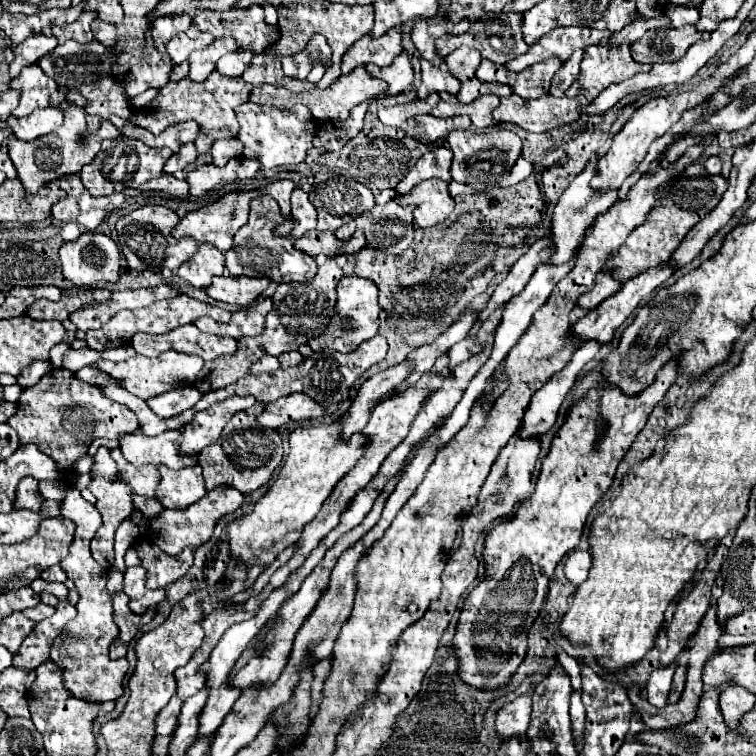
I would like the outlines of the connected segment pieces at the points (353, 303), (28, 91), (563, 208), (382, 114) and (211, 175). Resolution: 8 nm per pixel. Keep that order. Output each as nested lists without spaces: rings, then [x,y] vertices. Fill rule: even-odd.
[[[348,275],[342,277],[338,287],[338,301],[336,301],[336,315],[332,317],[332,323],[326,327],[326,331],[322,335],[318,335],[314,341],[310,341],[310,345],[314,349],[334,349],[340,353],[350,353],[354,351],[362,341],[372,339],[378,333],[378,287],[374,281],[364,279],[364,277],[356,277],[356,275]]]
[[[36,63],[30,67],[24,67],[20,77],[12,81],[12,87],[22,91],[20,105],[14,109],[16,117],[24,117],[36,109],[48,107],[50,95],[58,91],[58,85],[54,83],[54,79],[50,79]]]
[[[588,163],[586,169],[576,175],[576,179],[566,187],[566,191],[560,195],[558,205],[554,207],[552,213],[552,241],[554,241],[554,255],[550,257],[550,263],[570,263],[576,255],[578,249],[578,241],[584,237],[584,231],[592,225],[592,221],[596,219],[596,215],[604,213],[616,199],[618,193],[610,191],[610,193],[596,193],[590,187],[590,179],[596,173],[596,163]]]
[[[395,105],[378,111],[378,117],[382,123],[391,127],[401,127],[408,116],[405,105]]]
[[[202,165],[202,167],[194,169],[194,171],[190,171],[186,181],[190,183],[190,195],[192,197],[204,195],[208,189],[216,189],[216,187],[220,187],[224,183],[222,181],[222,167]]]

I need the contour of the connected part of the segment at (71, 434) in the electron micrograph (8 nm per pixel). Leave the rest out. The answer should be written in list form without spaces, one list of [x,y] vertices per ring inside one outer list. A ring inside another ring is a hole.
[[[50,369],[36,385],[22,389],[18,409],[8,419],[8,425],[16,429],[20,443],[36,443],[60,469],[72,473],[72,463],[88,451],[94,439],[118,439],[124,433],[134,433],[138,429],[138,419],[128,407],[108,399],[100,387],[78,379],[76,373],[68,369]]]

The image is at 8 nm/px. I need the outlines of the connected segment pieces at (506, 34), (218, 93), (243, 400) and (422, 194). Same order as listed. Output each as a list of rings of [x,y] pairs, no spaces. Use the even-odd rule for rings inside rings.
[[[506,13],[490,15],[470,25],[470,29],[462,35],[442,35],[436,41],[436,49],[440,55],[450,55],[460,45],[468,45],[478,49],[484,59],[494,63],[508,63],[528,51],[528,45],[522,39],[522,31],[512,31],[510,25],[502,23]]]
[[[212,71],[204,83],[194,83],[188,77],[168,83],[160,89],[160,93],[140,111],[132,113],[136,125],[146,127],[154,133],[160,133],[164,127],[172,125],[174,121],[188,121],[194,119],[200,125],[200,133],[196,139],[198,153],[208,153],[212,143],[218,139],[232,139],[238,135],[238,121],[234,115],[234,107],[248,101],[252,85],[246,83],[242,77],[226,77],[220,71]]]
[[[228,397],[224,401],[214,403],[212,407],[198,411],[190,423],[186,423],[182,431],[182,445],[180,445],[180,455],[198,455],[204,447],[214,443],[222,427],[230,421],[230,417],[236,411],[248,409],[254,405],[254,397]]]
[[[442,179],[422,181],[410,193],[398,195],[396,203],[414,207],[414,225],[420,229],[442,223],[454,211],[454,199],[448,193],[448,183]]]

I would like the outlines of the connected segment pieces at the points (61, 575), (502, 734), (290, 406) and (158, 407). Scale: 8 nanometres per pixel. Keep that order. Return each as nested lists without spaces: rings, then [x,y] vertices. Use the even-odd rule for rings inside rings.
[[[54,565],[54,567],[48,567],[46,571],[42,571],[42,575],[40,575],[44,581],[60,581],[60,583],[64,583],[66,581],[66,573],[62,571],[62,567],[60,565]]]
[[[530,685],[530,689],[522,693],[518,699],[514,699],[512,703],[506,703],[496,711],[494,729],[502,741],[508,741],[512,737],[526,733],[526,727],[530,721],[532,695],[534,695],[534,685]]]
[[[288,395],[272,401],[262,415],[258,415],[258,423],[262,427],[278,429],[288,423],[306,423],[312,419],[323,417],[326,408],[323,405],[310,401],[304,395]]]
[[[182,387],[182,389],[173,389],[166,395],[156,395],[154,399],[148,399],[146,403],[158,417],[167,419],[194,407],[198,397],[200,393],[196,389]]]

